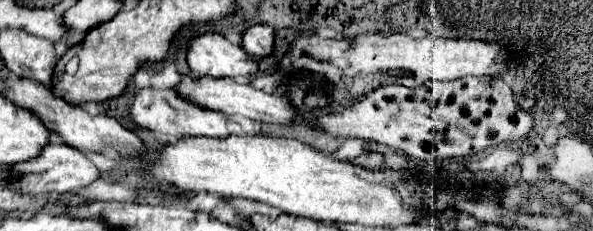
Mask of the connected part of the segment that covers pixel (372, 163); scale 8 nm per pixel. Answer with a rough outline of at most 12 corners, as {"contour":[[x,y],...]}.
{"contour":[[365,151],[355,159],[353,165],[361,165],[369,171],[389,169],[385,155]]}

